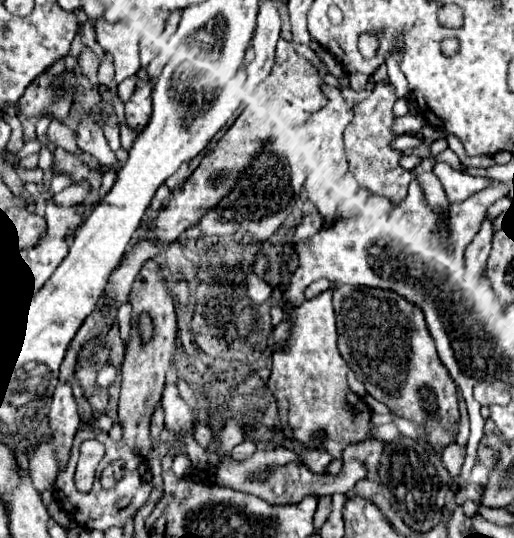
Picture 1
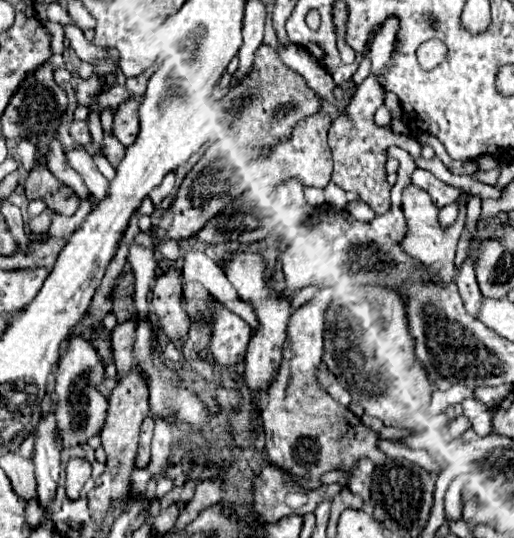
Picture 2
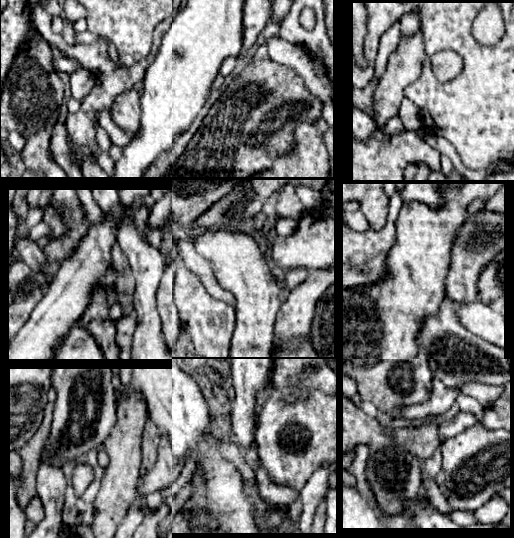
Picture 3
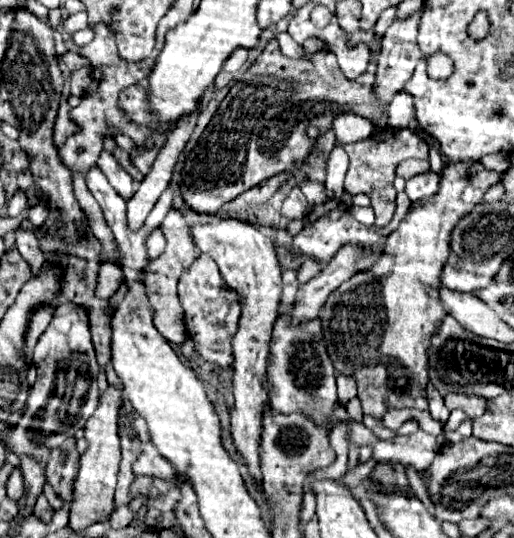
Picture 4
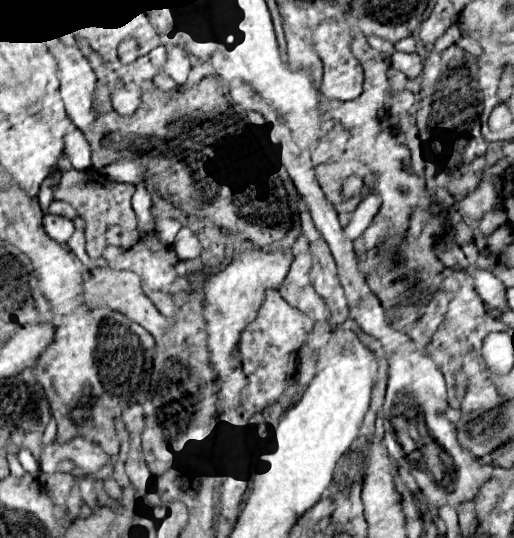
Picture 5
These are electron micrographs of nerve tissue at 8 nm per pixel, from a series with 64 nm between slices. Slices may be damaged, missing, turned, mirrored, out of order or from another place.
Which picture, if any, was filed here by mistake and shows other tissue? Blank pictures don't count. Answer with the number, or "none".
none

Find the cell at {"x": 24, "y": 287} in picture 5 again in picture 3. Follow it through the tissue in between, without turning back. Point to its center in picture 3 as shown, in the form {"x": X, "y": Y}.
{"x": 480, "y": 241}

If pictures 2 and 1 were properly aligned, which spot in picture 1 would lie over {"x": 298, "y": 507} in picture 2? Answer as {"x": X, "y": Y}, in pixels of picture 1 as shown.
{"x": 312, "y": 492}

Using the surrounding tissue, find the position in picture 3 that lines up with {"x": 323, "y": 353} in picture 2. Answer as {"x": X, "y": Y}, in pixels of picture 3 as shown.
{"x": 308, "y": 344}

